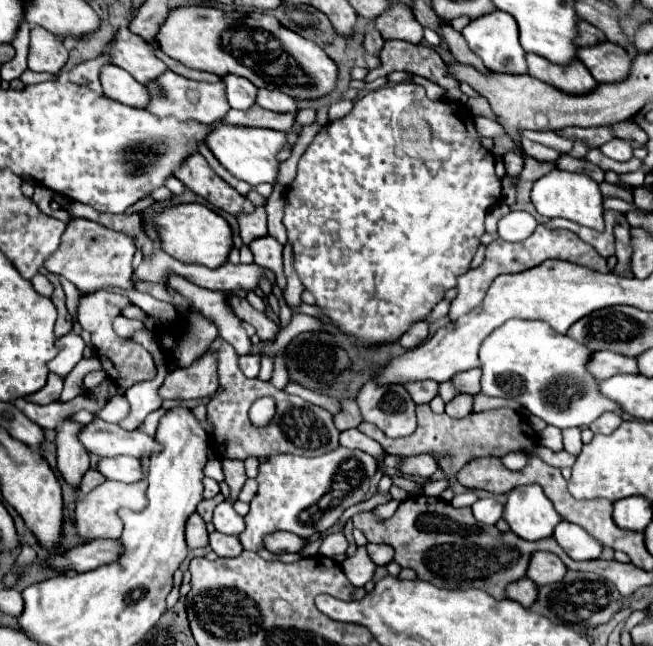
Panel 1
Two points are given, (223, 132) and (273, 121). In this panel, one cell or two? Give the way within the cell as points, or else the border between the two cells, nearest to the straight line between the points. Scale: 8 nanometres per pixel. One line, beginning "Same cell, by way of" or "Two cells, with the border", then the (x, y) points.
Two cells, with the border (224, 120), (225, 123), (230, 123), (233, 125), (267, 128), (285, 132)

